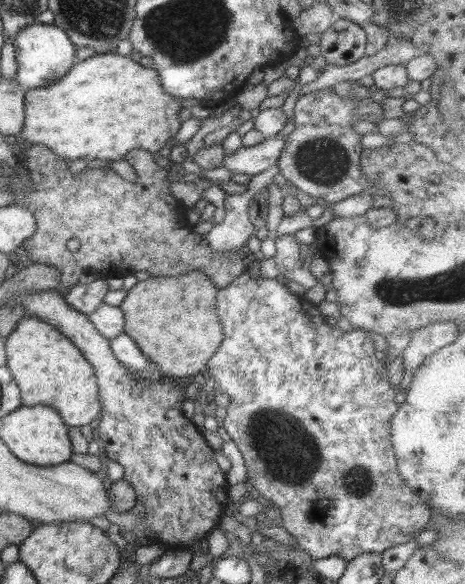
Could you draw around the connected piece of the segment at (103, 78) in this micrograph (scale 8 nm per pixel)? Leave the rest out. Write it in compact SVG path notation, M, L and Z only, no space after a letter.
M95 54L93 57L75 61L59 81L47 87L27 89L23 93L23 125L16 136L22 146L43 145L67 162L75 159L89 161L101 159L117 161L124 158L131 149L148 151L155 162L163 164L163 158L157 154L165 146L167 139L172 139L179 126L179 110L186 105L178 98L170 97L163 91L160 79L153 67L142 67L131 61L128 56L118 54Z

